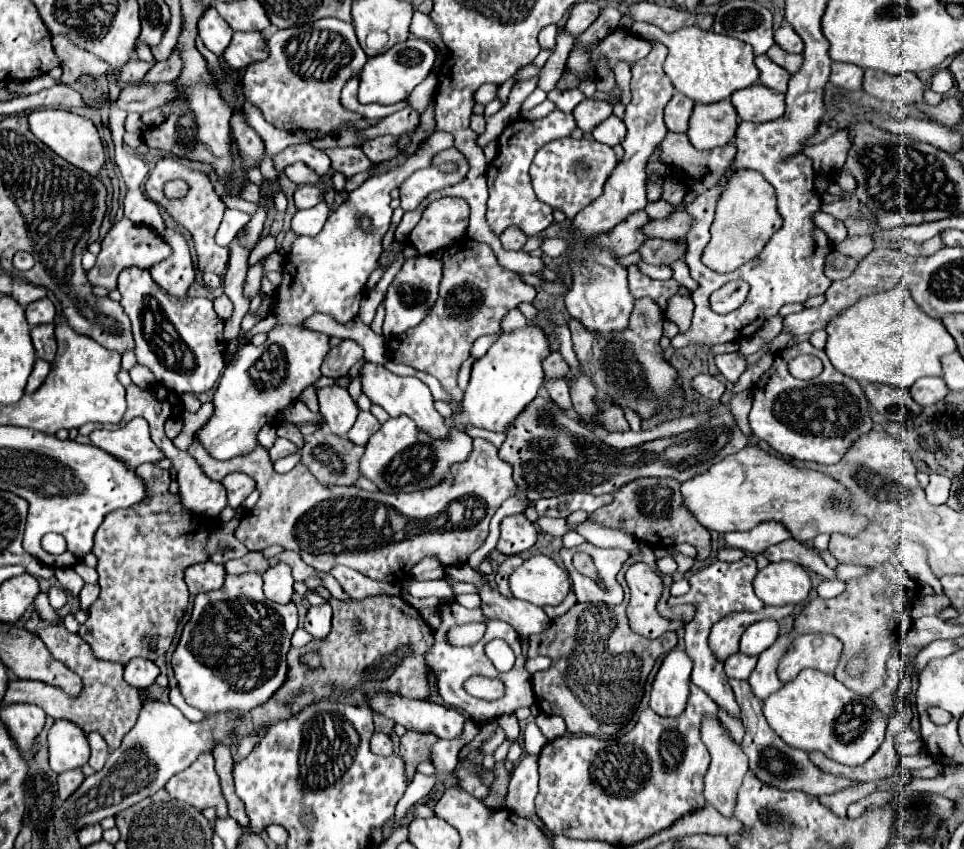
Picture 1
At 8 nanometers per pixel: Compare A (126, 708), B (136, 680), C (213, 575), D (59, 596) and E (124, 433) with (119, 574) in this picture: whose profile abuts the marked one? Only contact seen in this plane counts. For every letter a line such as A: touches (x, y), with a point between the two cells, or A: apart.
A: touches (94, 654)
B: touches (140, 657)
C: touches (184, 572)
D: apart
E: touches (144, 462)

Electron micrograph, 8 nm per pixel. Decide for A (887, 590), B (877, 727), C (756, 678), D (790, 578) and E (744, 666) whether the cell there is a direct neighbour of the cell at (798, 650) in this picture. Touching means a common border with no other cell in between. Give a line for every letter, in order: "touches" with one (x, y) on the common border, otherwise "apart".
A: touches (832, 635)
B: touches (808, 668)
C: touches (780, 658)
D: apart
E: apart

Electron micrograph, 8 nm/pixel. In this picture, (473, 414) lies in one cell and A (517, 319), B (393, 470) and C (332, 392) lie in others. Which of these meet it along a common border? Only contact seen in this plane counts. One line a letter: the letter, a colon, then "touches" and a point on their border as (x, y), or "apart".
A: touches (514, 330)
B: touches (457, 429)
C: apart

